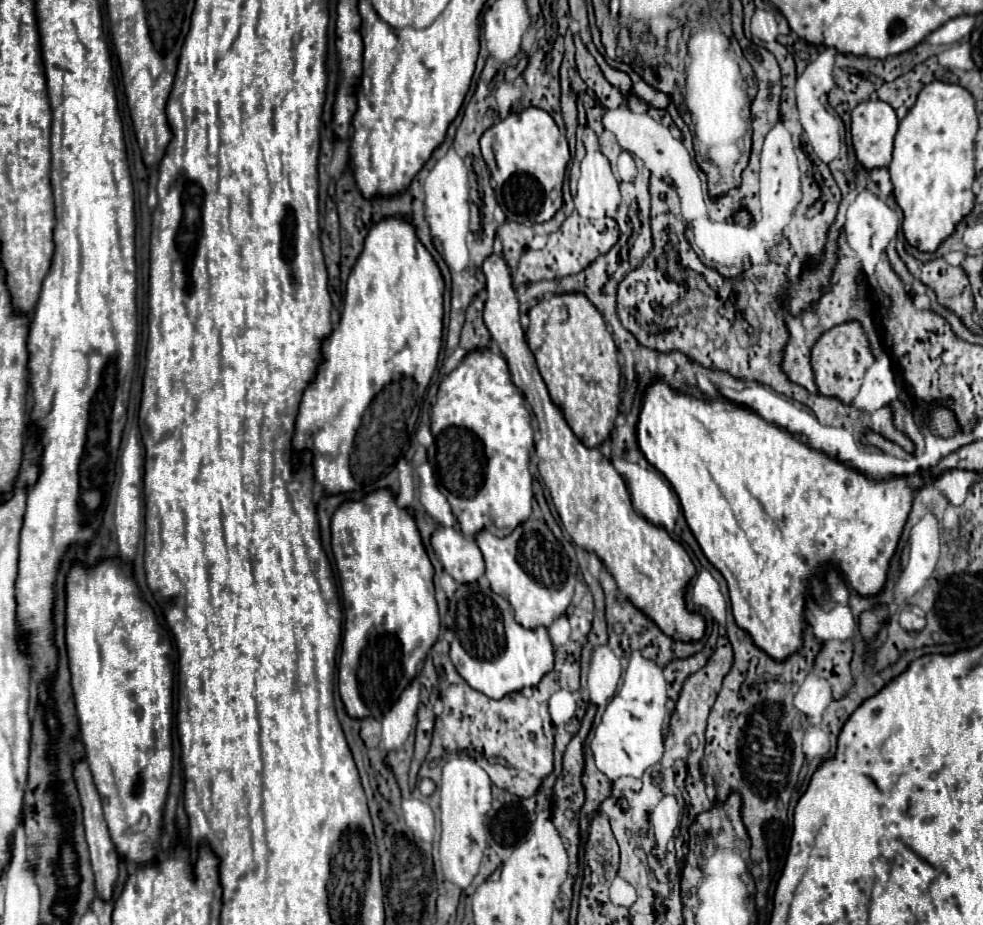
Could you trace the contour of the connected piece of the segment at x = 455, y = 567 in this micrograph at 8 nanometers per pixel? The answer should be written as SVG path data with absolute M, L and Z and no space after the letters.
M439 527L431 545L443 569L457 583L475 583L485 573L485 561L475 541L469 541L455 527Z

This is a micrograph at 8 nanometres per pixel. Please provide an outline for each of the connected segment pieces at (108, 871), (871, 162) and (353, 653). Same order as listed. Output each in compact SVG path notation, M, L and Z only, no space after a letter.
M85 761L75 765L75 779L77 779L77 789L79 789L79 795L81 795L81 803L83 803L83 825L85 825L85 835L87 835L89 853L91 853L91 865L93 865L93 873L95 873L97 897L103 899L103 901L111 901L113 889L115 889L115 883L117 883L117 875L119 875L119 869L117 869L119 859L117 859L115 845L113 845L113 841L109 837L107 823L103 819L99 793L95 791L95 785L93 785L93 779L91 779L91 771L89 771Z
M873 99L873 101L863 101L851 111L851 139L853 139L853 149L857 155L857 161L867 169L879 169L887 167L891 163L891 151L893 151L893 137L897 131L897 115L891 105L885 101Z
M377 489L359 501L345 501L331 519L331 547L337 561L345 627L339 657L339 693L351 717L383 717L383 711L403 693L403 687L417 675L417 665L439 635L439 613L435 601L435 569L423 547L417 523L407 509L401 509L391 489Z

